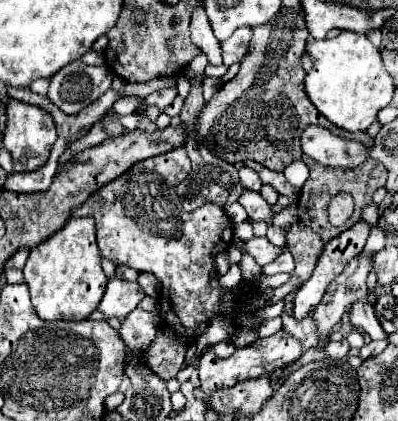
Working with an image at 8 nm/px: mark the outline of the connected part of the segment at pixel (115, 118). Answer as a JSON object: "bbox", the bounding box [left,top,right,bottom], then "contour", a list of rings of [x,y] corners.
{"bbox":[102,114,126,138],"contour":[[[110,114],[110,116],[104,116],[102,126],[104,126],[104,130],[108,132],[108,136],[110,136],[110,138],[126,134],[126,128],[124,128],[124,126],[122,126],[122,122],[120,122],[120,114]]]}

